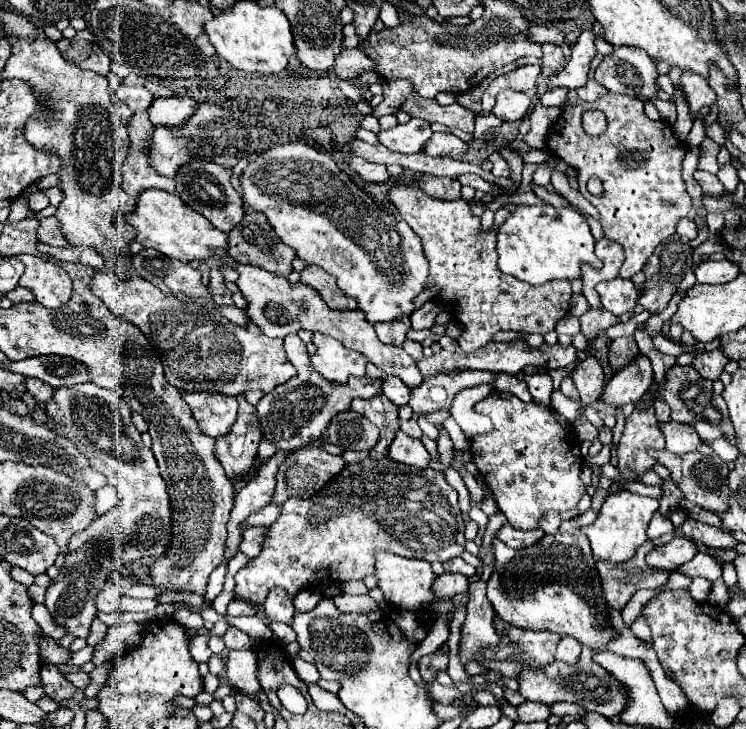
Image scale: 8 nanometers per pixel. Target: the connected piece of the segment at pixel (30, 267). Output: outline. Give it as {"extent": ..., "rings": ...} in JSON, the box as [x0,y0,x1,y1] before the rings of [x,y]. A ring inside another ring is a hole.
{"extent":[15,255,71,309],"rings":[[[15,255],[25,265],[19,285],[33,291],[37,301],[49,309],[65,305],[71,297],[71,279],[63,267],[33,255]]]}

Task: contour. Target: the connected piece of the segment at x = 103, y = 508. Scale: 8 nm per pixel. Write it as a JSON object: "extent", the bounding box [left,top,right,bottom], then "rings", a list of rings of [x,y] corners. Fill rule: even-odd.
{"extent":[93,485,119,515],"rings":[[[107,485],[103,489],[99,489],[95,493],[95,501],[93,501],[93,509],[95,509],[95,515],[105,515],[111,507],[115,507],[119,501],[119,495],[117,495],[117,489]]]}

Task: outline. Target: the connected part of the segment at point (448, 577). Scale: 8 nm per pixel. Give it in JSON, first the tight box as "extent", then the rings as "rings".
{"extent":[433,573,467,599],"rings":[[[443,573],[437,577],[437,583],[433,583],[433,589],[437,589],[437,599],[451,599],[453,595],[467,593],[467,587],[467,577],[457,573]]]}

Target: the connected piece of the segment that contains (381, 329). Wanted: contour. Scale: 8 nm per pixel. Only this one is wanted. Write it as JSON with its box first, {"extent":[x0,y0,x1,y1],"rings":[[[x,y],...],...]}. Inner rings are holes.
{"extent":[375,315,411,345],"rings":[[[407,315],[401,319],[393,319],[391,323],[375,323],[377,337],[387,345],[401,345],[405,341],[405,333],[409,327],[411,321]]]}

